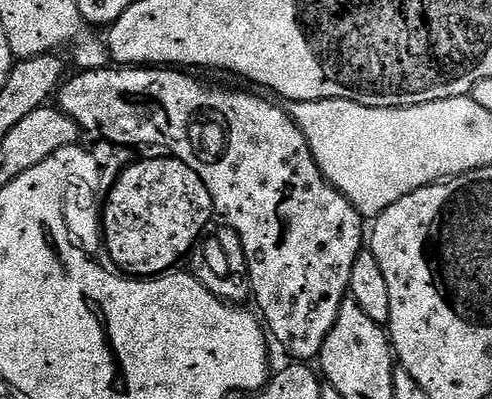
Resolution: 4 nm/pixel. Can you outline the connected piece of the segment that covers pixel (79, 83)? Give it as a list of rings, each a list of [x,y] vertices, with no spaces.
[[[107,67],[104,69],[83,70],[76,73],[77,77],[69,76],[61,84],[58,90],[58,108],[74,123],[78,123],[81,134],[85,138],[93,137],[96,141],[109,141],[112,145],[153,145],[156,151],[163,151],[171,155],[188,167],[192,167],[210,191],[210,199],[213,200],[215,216],[223,219],[230,228],[236,232],[238,239],[242,239],[242,251],[246,255],[248,264],[248,284],[251,296],[256,297],[255,308],[270,334],[271,340],[276,341],[289,353],[289,358],[300,363],[312,363],[317,360],[326,343],[326,335],[334,327],[338,319],[338,311],[342,303],[349,296],[350,270],[354,267],[354,259],[362,252],[366,245],[366,221],[360,216],[360,212],[334,188],[322,175],[314,155],[310,151],[310,143],[306,143],[306,135],[296,126],[295,119],[287,108],[279,109],[275,100],[256,93],[243,93],[240,89],[219,89],[216,85],[203,85],[196,76],[188,71],[181,71],[176,67]]]

